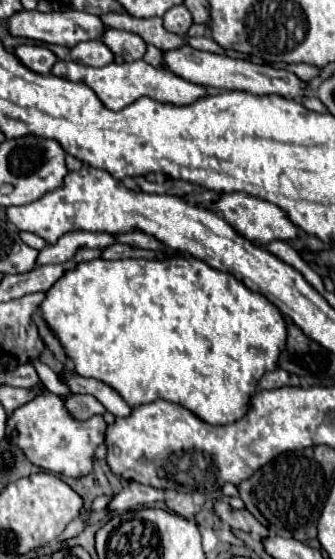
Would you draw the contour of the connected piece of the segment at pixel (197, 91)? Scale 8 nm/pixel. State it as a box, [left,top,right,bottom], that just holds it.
[51,60,207,110]

